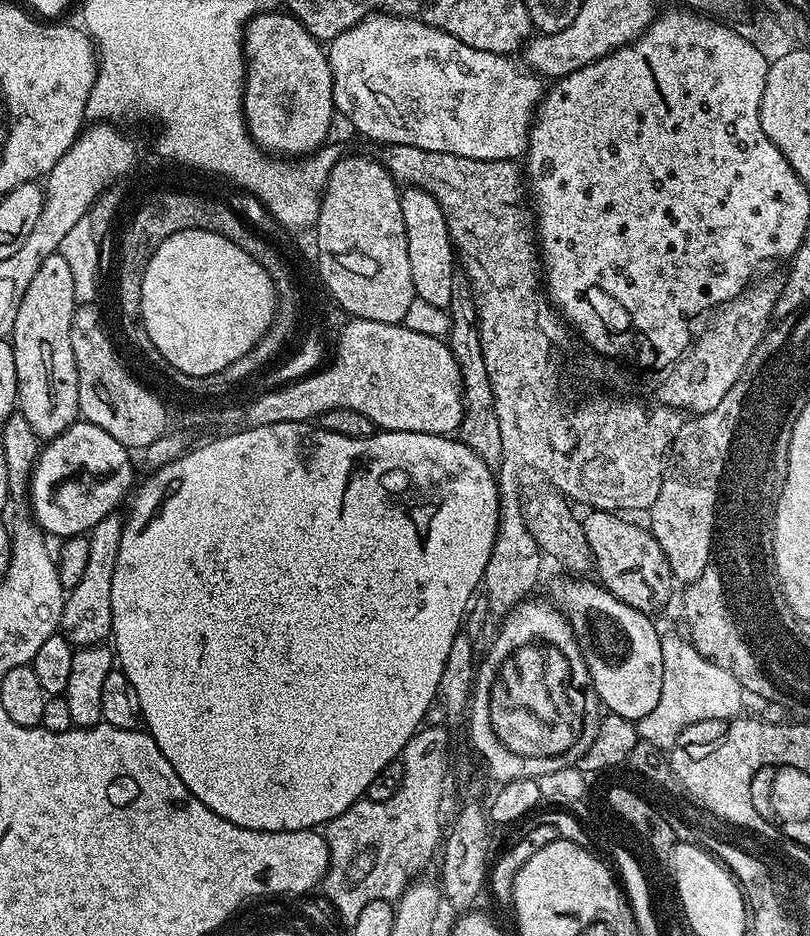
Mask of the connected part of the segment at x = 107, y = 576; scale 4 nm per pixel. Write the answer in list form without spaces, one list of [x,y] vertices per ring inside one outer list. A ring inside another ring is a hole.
[[[121,511],[111,512],[96,523],[88,533],[90,546],[89,561],[78,586],[69,589],[63,606],[59,631],[76,648],[88,648],[92,644],[104,644],[112,634],[113,618],[113,576],[117,565],[118,550],[121,544],[121,532],[125,517]]]

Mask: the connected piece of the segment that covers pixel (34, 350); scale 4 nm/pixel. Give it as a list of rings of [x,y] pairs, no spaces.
[[[59,252],[50,254],[38,266],[30,286],[26,286],[26,294],[22,294],[22,306],[18,306],[10,337],[14,370],[18,374],[18,411],[44,442],[62,434],[80,416],[78,366],[74,362],[74,346],[70,346],[70,322],[77,307],[70,265]]]

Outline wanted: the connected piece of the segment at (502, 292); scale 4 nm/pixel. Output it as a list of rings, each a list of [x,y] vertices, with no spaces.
[[[389,144],[383,149],[382,163],[384,168],[392,179],[404,186],[420,188],[422,191],[429,192],[440,204],[445,214],[446,226],[449,230],[449,238],[455,253],[455,259],[458,261],[458,268],[465,272],[469,282],[472,285],[472,296],[476,302],[476,328],[480,335],[482,358],[485,359],[487,391],[490,393],[490,400],[512,400],[512,396],[508,396],[508,392],[524,392],[524,388],[528,388],[528,404],[532,404],[532,396],[536,396],[536,392],[532,392],[532,388],[540,388],[540,376],[544,376],[544,336],[540,336],[540,332],[536,332],[536,328],[528,328],[528,300],[532,300],[532,296],[528,296],[528,292],[532,292],[532,272],[538,268],[538,252],[534,247],[534,236],[524,225],[524,216],[520,213],[520,184],[522,188],[522,168],[516,160],[479,160],[478,158],[462,158],[458,154],[442,154],[441,152],[431,152],[430,150],[418,150],[418,146],[402,146],[401,144]]]

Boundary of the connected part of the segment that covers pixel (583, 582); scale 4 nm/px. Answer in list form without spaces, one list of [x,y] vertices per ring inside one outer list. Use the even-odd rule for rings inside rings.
[[[588,578],[565,579],[553,586],[551,599],[555,607],[564,613],[572,626],[572,633],[580,643],[596,697],[609,713],[637,722],[654,710],[662,691],[662,646],[653,617],[647,612],[634,610],[634,606],[626,606],[626,602],[614,598],[614,594],[607,592],[599,583],[591,584]]]

